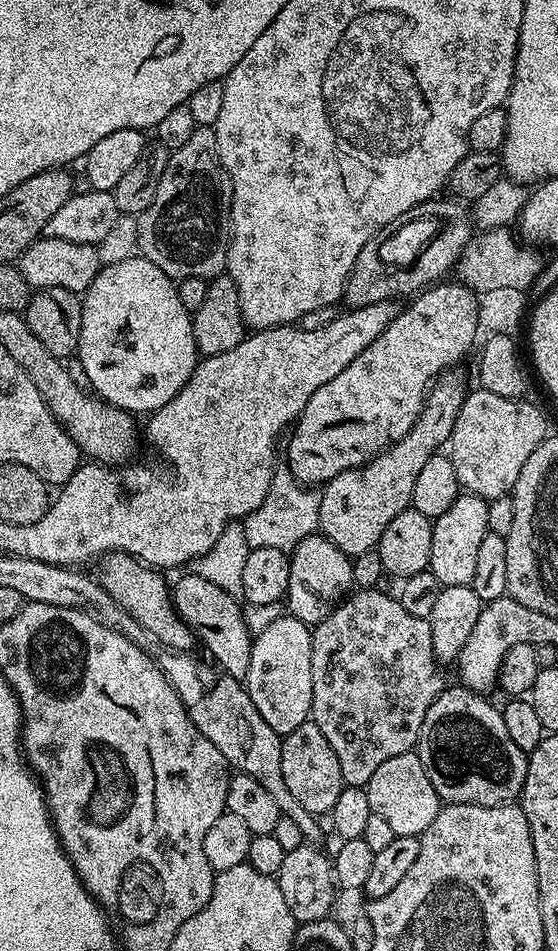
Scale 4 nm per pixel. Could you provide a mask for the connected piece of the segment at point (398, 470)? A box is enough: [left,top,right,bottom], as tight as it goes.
[319,370,465,558]

